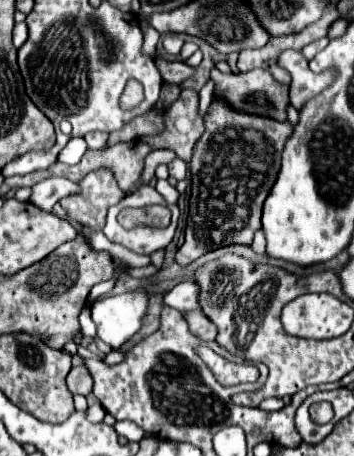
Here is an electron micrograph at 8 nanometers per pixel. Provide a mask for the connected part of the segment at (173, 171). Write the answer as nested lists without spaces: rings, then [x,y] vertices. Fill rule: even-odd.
[[[174,159],[174,161],[168,165],[170,177],[174,177],[174,179],[178,179],[178,181],[186,177],[186,171],[188,171],[188,165],[186,165],[182,159]]]

